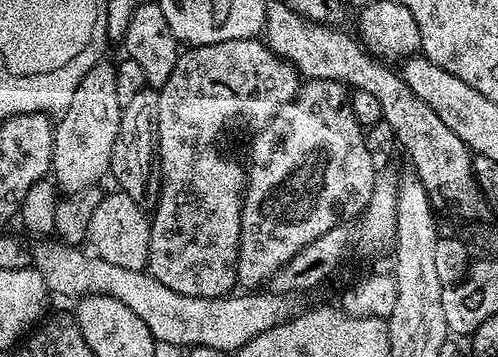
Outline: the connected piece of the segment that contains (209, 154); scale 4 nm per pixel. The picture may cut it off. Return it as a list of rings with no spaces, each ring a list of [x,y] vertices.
[[[261,39],[229,40],[215,44],[200,44],[190,46],[179,55],[176,70],[168,77],[168,82],[158,89],[158,131],[156,133],[156,167],[160,173],[162,188],[158,191],[158,203],[152,209],[150,221],[150,257],[146,263],[151,276],[156,282],[168,286],[168,290],[176,290],[176,294],[195,296],[215,300],[218,296],[228,296],[235,291],[234,284],[239,283],[238,278],[238,243],[240,242],[240,218],[242,217],[242,198],[244,191],[246,170],[238,164],[236,146],[238,140],[244,136],[249,137],[269,122],[283,107],[290,103],[300,87],[300,73],[280,59],[271,48],[267,48]]]

